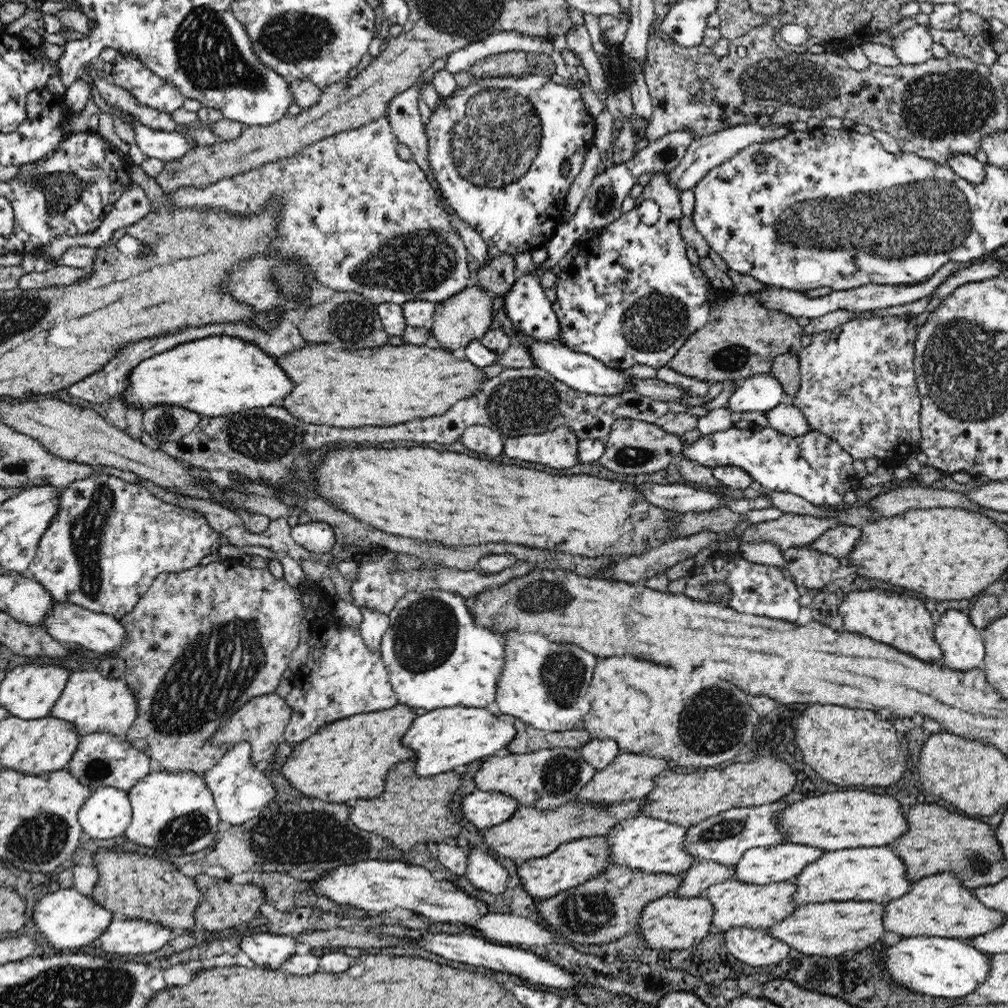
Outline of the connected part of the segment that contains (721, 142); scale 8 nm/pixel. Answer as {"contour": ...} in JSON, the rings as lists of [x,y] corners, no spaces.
{"contour":[[[747,124],[725,128],[702,139],[693,140],[678,167],[666,172],[670,187],[679,191],[692,190],[712,168],[732,159],[750,144],[774,141],[786,136],[790,131],[789,125]]]}

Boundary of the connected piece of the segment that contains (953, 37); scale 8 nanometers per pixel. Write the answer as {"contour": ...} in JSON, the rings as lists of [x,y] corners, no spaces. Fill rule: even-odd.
{"contour":[[[931,24],[926,27],[928,27],[928,33],[932,35],[933,42],[941,42],[949,52],[988,66],[996,62],[997,54],[992,49],[991,31],[982,31],[978,35],[966,35],[959,28],[944,31],[934,28]]]}

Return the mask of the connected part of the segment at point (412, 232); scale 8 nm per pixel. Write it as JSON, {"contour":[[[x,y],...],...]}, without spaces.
{"contour":[[[382,116],[357,129],[330,135],[307,145],[295,156],[268,163],[248,174],[220,180],[210,187],[182,187],[167,197],[180,209],[218,209],[238,213],[240,217],[262,213],[271,202],[270,198],[277,194],[284,201],[284,208],[278,218],[277,235],[272,244],[282,256],[297,258],[301,264],[307,264],[323,286],[335,292],[361,294],[375,305],[401,305],[410,300],[438,304],[462,288],[472,286],[468,269],[471,256],[448,221],[425,173],[413,160],[404,162],[398,157],[398,144],[389,120]]]}

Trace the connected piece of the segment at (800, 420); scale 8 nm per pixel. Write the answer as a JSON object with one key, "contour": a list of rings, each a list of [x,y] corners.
{"contour":[[[777,404],[774,408],[767,410],[764,415],[768,421],[766,426],[786,436],[802,436],[811,430],[802,411],[793,404]]]}

